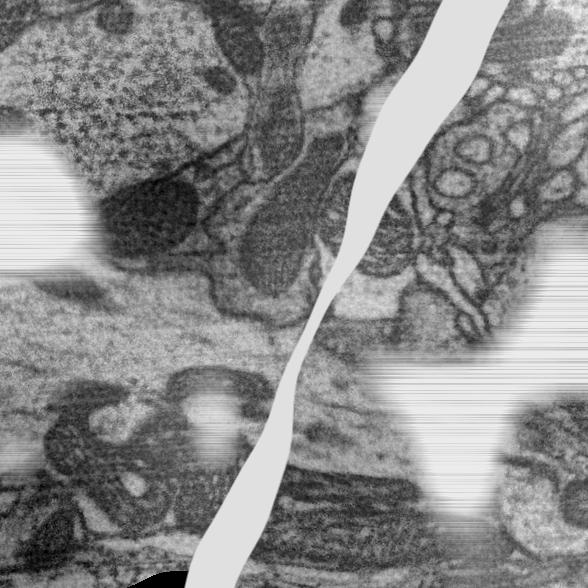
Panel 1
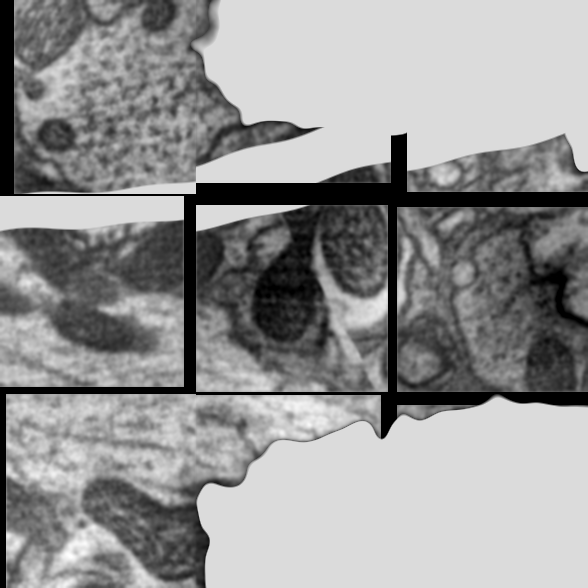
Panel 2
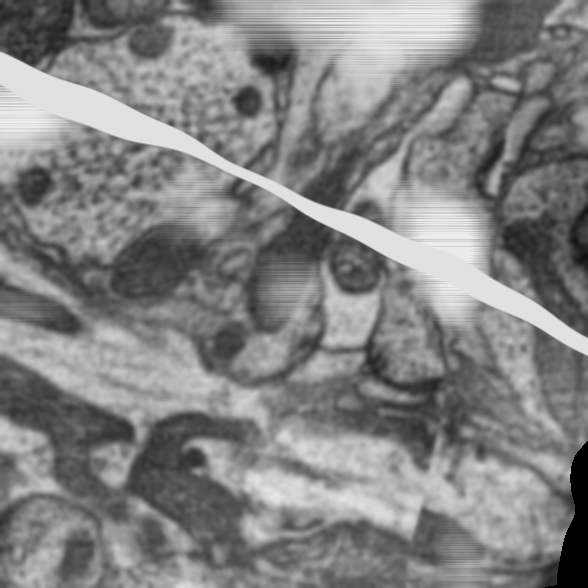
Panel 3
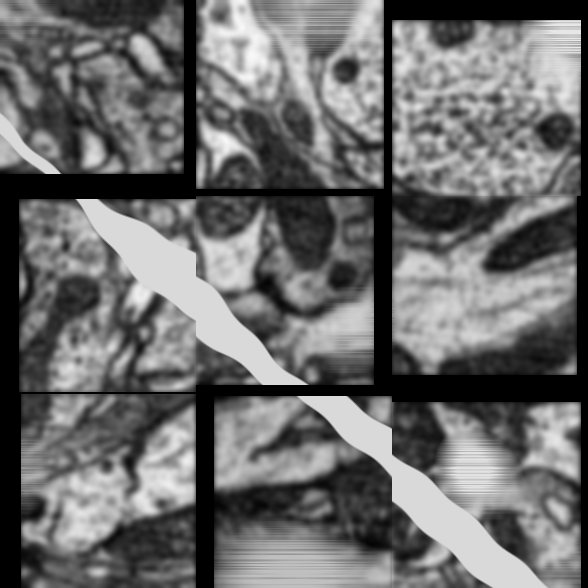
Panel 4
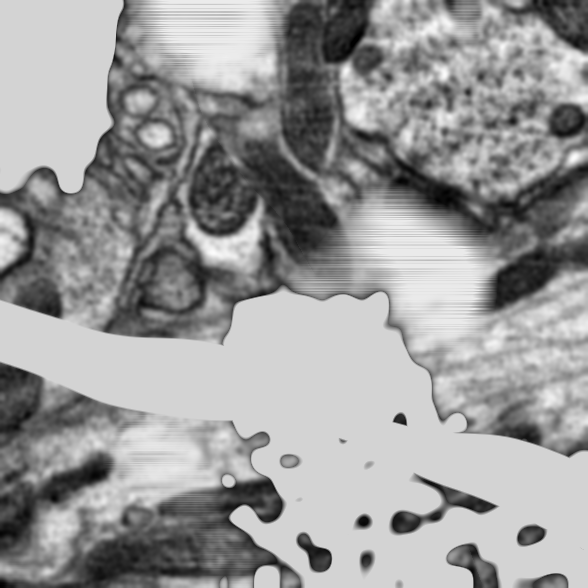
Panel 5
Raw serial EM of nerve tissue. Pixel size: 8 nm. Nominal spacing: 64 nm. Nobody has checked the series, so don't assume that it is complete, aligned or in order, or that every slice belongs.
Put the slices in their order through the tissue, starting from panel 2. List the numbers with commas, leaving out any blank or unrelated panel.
2, 5, 1, 4, 3

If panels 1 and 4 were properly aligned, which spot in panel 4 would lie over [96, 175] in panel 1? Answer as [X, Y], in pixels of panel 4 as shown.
[471, 187]

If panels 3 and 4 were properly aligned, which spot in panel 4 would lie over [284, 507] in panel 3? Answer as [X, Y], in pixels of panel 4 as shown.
[293, 484]

